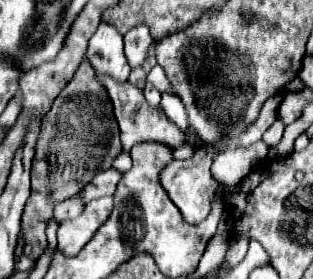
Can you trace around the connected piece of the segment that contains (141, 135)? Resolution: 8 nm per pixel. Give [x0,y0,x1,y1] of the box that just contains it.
[96,73,190,151]

